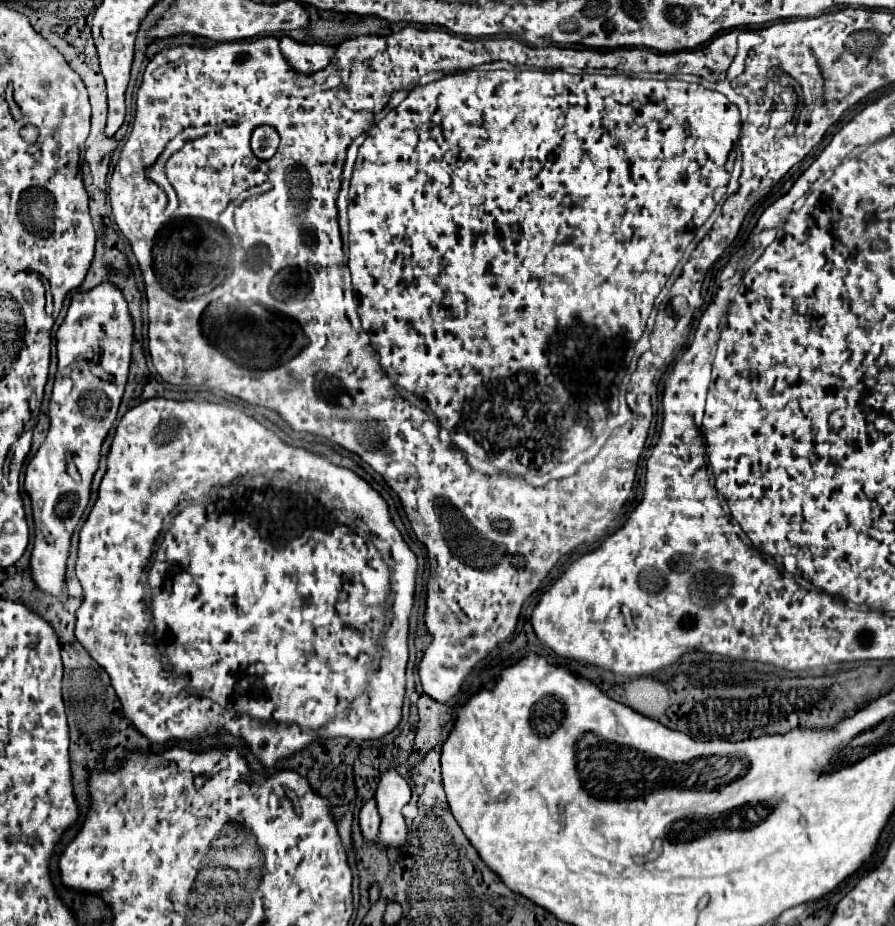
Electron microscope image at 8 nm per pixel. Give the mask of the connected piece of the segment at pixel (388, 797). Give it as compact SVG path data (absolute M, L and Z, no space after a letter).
M389 769L379 775L375 799L381 815L379 843L385 847L403 847L407 843L407 825L401 809L411 799L409 783L395 769Z

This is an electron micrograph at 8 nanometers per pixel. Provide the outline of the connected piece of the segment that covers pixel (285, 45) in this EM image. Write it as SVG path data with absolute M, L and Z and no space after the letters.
M283 37L281 51L287 57L287 61L293 65L293 69L297 69L299 73L315 73L329 65L329 61L335 53L335 47L301 45L289 37Z

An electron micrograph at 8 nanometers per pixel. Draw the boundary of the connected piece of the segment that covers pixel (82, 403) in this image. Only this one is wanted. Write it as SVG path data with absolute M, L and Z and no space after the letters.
M101 283L87 293L75 293L65 321L57 331L57 377L53 395L49 401L51 427L35 457L25 469L25 491L31 497L33 521L35 521L35 547L31 553L31 569L35 585L51 595L59 595L65 589L65 571L69 557L71 535L89 503L91 481L99 469L103 441L117 419L117 409L125 391L129 363L131 363L133 323L123 293L111 283Z

